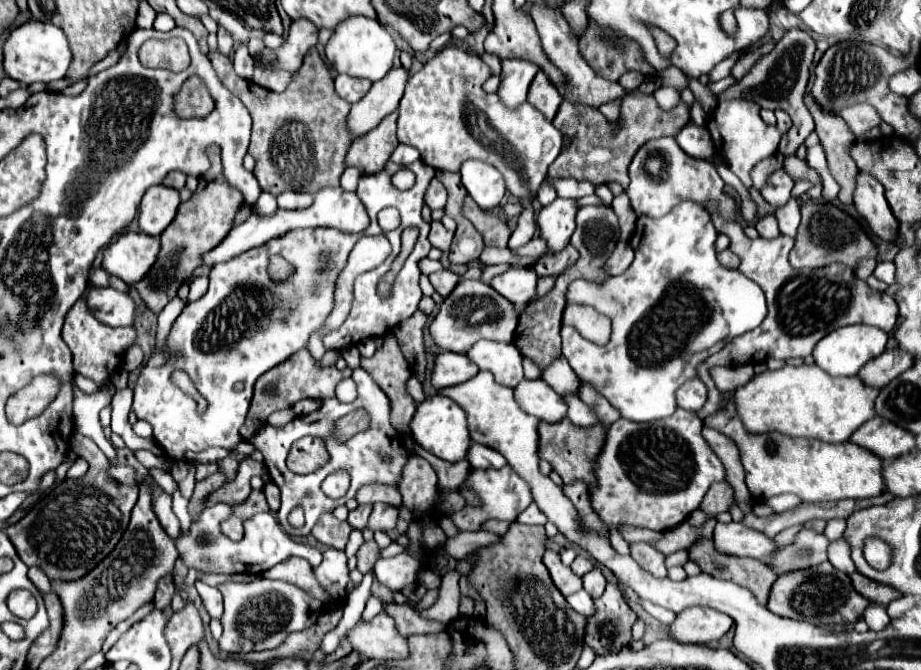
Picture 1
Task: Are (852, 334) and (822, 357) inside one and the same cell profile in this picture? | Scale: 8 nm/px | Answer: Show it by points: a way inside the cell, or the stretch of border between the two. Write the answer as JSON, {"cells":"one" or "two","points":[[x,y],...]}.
{"cells":"one","points":[[836,345]]}

